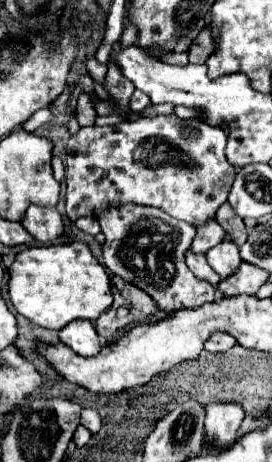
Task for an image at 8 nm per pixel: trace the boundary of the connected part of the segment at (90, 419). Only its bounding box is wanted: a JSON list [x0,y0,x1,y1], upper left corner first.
[81,408,101,434]

